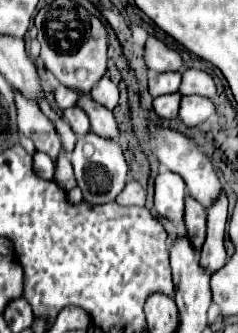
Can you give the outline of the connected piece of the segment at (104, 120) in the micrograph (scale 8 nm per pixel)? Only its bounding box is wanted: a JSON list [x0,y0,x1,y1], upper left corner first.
[77,93,117,139]

